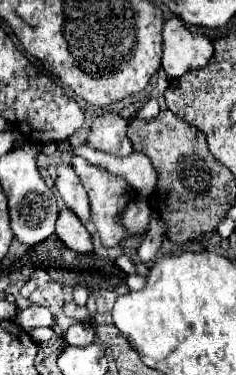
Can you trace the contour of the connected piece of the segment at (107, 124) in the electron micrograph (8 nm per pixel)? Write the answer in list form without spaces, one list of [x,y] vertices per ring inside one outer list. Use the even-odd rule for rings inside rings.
[[[99,116],[93,122],[93,131],[85,144],[113,156],[129,156],[133,150],[129,150],[131,142],[127,138],[127,124],[129,122],[121,116]]]

